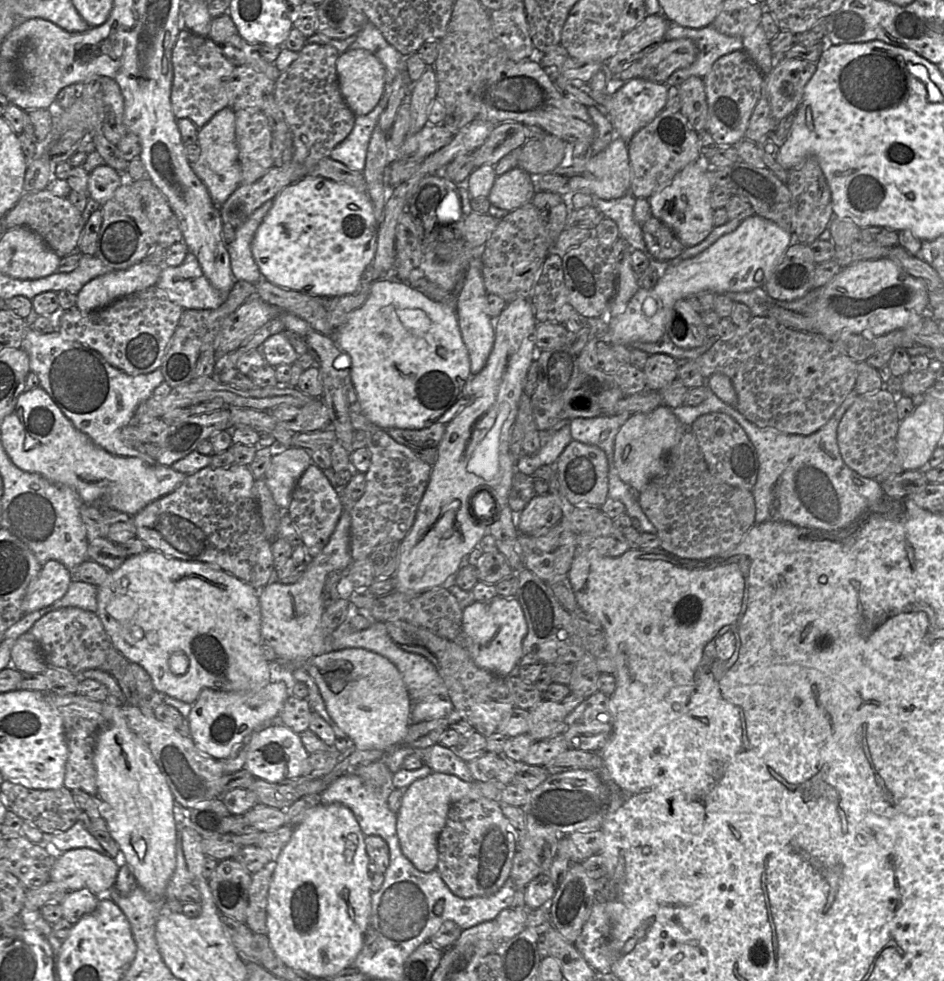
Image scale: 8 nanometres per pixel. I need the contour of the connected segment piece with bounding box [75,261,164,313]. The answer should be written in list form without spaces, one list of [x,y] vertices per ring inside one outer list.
[[[142,261],[127,269],[110,271],[107,274],[96,277],[86,283],[79,291],[75,307],[83,313],[88,313],[104,308],[124,296],[157,285],[163,266],[151,265]]]

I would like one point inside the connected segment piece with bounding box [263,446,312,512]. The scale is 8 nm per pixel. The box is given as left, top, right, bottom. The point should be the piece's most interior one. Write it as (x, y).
(287, 465)

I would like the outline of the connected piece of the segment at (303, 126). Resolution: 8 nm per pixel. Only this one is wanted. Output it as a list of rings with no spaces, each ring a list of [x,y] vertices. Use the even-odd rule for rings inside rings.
[[[306,44],[297,59],[275,80],[273,96],[291,131],[293,155],[290,161],[272,167],[253,184],[240,184],[219,207],[223,225],[239,228],[256,209],[273,200],[282,189],[309,175],[312,168],[329,157],[332,149],[350,133],[355,115],[339,88],[336,69],[339,56],[340,53],[331,46]]]

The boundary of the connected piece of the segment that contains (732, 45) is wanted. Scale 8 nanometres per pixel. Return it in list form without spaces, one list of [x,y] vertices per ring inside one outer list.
[[[669,20],[665,39],[688,38],[698,49],[695,61],[687,68],[676,70],[664,83],[679,86],[692,76],[704,78],[714,62],[736,50],[743,50],[742,37],[720,33],[713,25],[702,28],[681,26]]]

